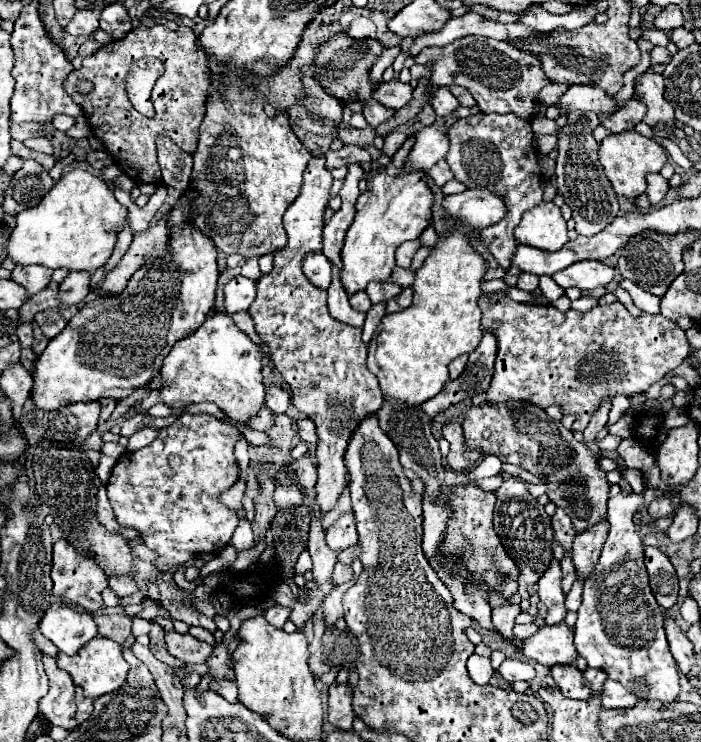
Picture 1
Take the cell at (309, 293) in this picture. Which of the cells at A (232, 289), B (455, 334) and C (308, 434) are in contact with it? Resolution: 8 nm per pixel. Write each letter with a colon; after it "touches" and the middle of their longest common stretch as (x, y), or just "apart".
A: touches (255, 296)
B: touches (373, 373)
C: touches (316, 429)

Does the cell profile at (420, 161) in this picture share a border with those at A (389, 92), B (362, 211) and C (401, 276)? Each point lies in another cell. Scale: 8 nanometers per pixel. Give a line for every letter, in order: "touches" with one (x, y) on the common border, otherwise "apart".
A: apart
B: touches (405, 160)
C: apart

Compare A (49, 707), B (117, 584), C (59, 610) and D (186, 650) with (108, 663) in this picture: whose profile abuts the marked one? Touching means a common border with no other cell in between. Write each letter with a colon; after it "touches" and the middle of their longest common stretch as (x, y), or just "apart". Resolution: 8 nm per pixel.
A: touches (65, 671)
B: apart
C: touches (79, 648)
D: apart

